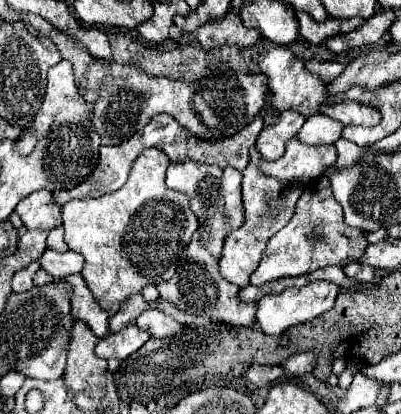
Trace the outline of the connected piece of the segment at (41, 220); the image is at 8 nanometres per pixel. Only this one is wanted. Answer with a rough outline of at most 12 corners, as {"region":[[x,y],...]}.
{"region":[[35,191],[17,205],[27,229],[59,225],[51,191]]}

